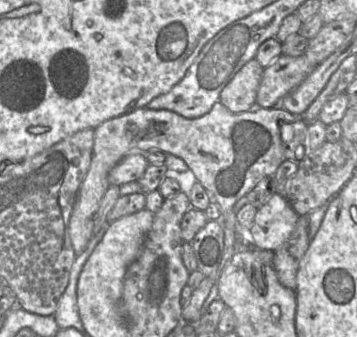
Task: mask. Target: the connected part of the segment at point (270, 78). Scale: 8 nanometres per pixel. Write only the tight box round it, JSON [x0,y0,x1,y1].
[256,55,315,108]

